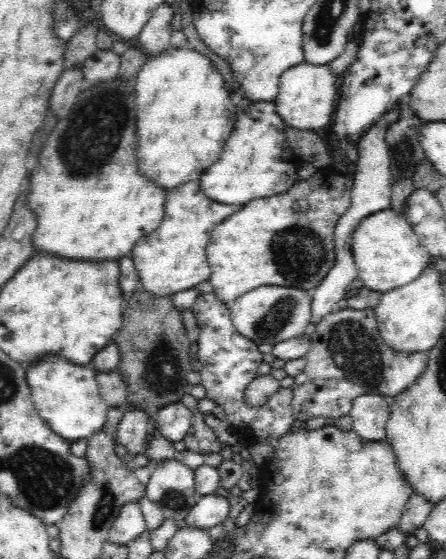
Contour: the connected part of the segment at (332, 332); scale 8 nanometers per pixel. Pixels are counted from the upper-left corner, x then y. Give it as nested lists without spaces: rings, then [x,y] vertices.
[[[345,308],[336,309],[322,318],[314,326],[314,332],[309,336],[309,348],[305,353],[306,367],[299,376],[293,377],[292,413],[294,419],[306,421],[311,417],[342,417],[349,415],[352,400],[363,394],[378,394],[384,397],[394,397],[410,387],[412,382],[426,367],[427,352],[406,353],[392,348],[380,335],[377,328],[375,311],[372,308],[361,310]]]

